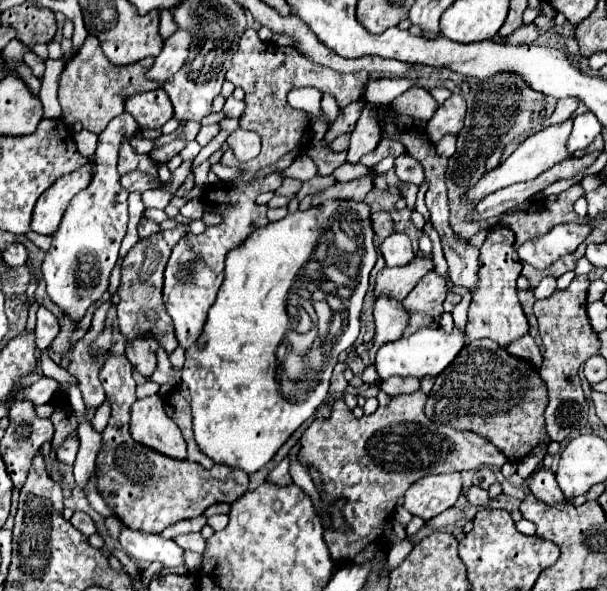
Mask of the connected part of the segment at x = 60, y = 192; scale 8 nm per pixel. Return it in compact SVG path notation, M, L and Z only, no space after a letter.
M88 160L78 170L64 174L60 180L56 180L36 202L34 214L32 214L32 230L38 234L54 234L66 206L70 200L90 184L92 176L92 160Z

